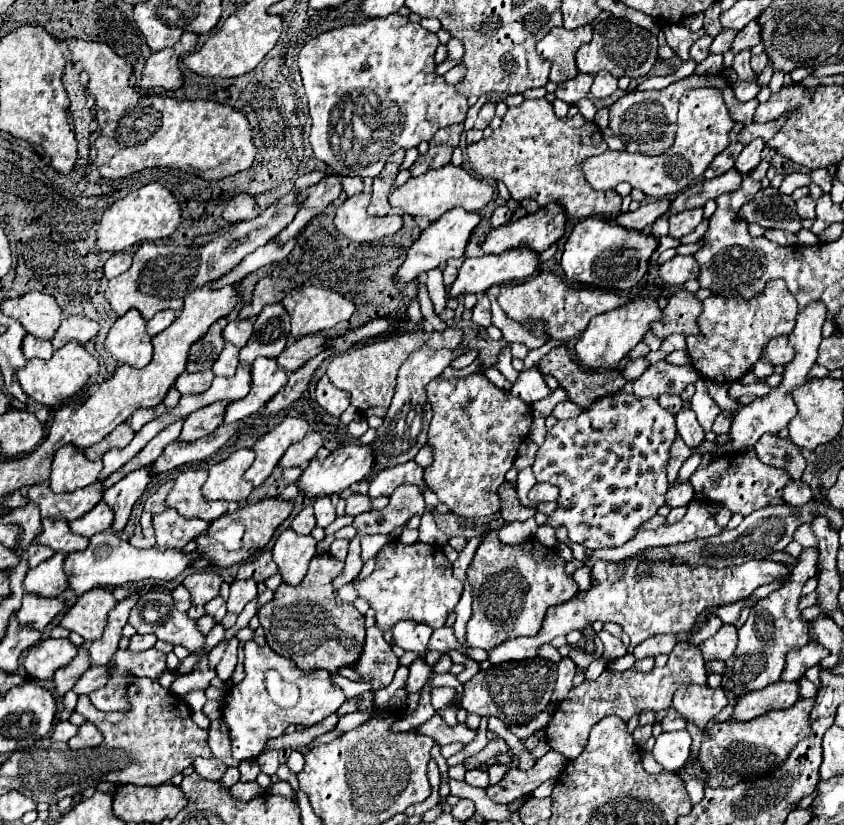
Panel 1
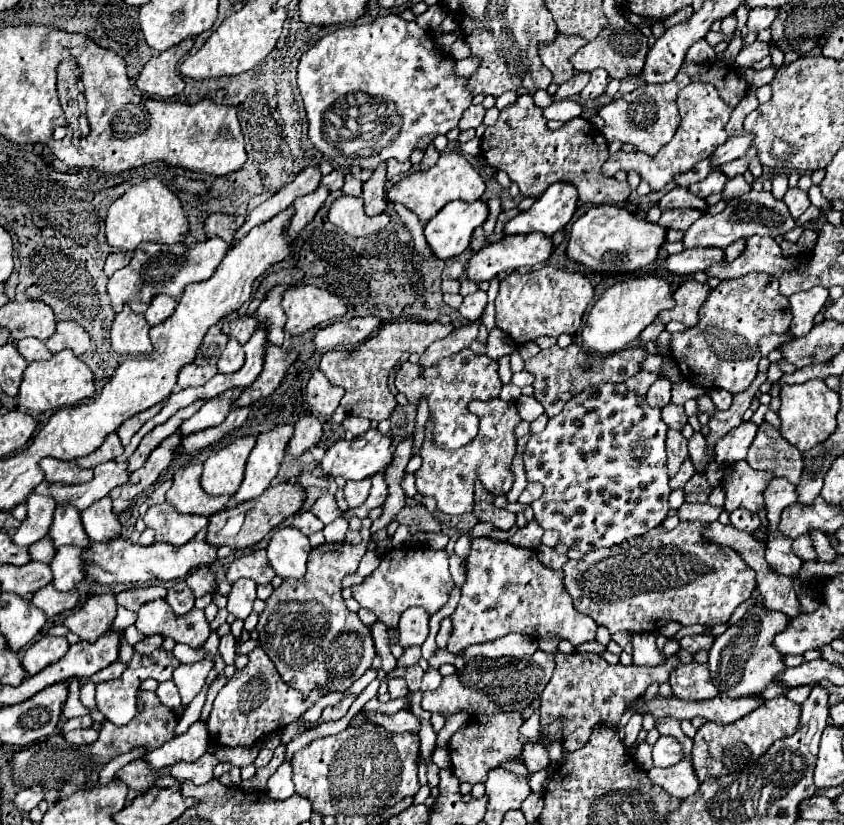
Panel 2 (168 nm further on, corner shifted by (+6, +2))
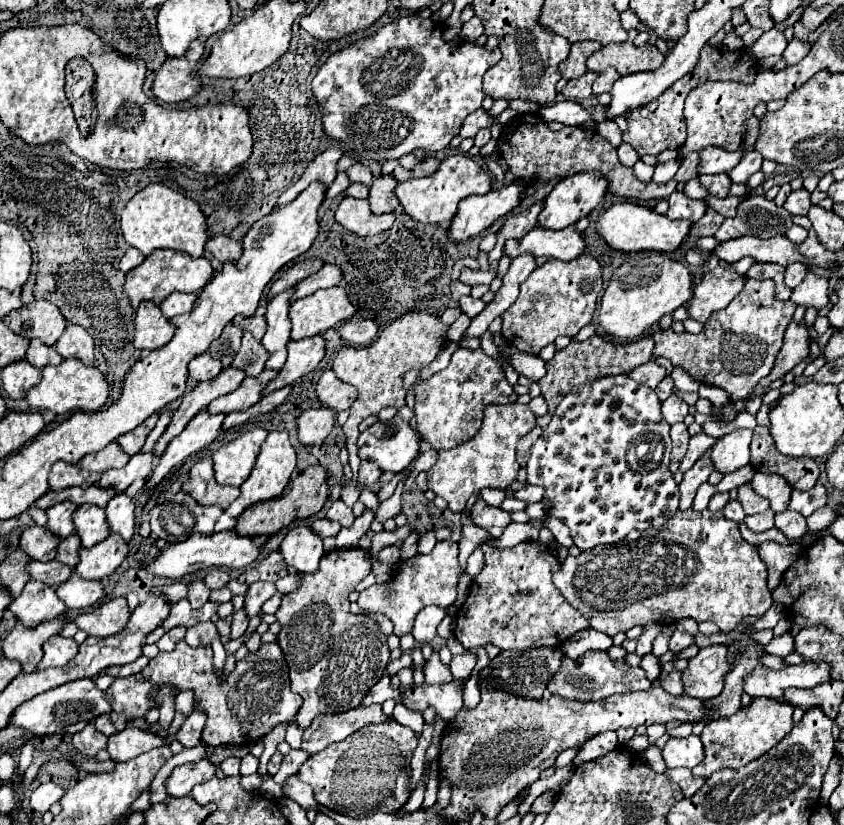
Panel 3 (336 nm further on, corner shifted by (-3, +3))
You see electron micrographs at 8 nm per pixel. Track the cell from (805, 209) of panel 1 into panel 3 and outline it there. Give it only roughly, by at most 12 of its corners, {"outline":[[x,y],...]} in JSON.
{"outline":[[805,188],[793,190],[785,200],[791,214],[805,216],[811,194]]}

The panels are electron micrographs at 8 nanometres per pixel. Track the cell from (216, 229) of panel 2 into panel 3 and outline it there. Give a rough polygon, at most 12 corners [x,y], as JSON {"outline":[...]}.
{"outline":[[215,234],[205,250],[221,262],[233,262],[241,256],[241,242]]}

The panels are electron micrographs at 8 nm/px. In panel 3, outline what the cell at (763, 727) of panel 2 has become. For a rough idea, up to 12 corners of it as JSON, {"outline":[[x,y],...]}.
{"outline":[[755,698],[701,732],[709,778],[741,768],[793,728],[791,704]]}

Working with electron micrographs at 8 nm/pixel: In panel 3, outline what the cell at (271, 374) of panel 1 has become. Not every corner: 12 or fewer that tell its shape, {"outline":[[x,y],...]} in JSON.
{"outline":[[313,336],[289,340],[285,366],[263,396],[293,384],[315,370],[325,354],[325,340]]}

